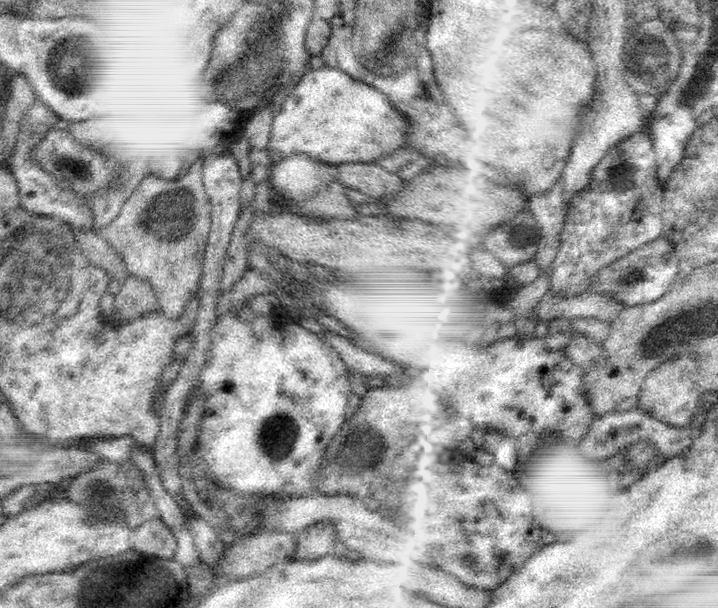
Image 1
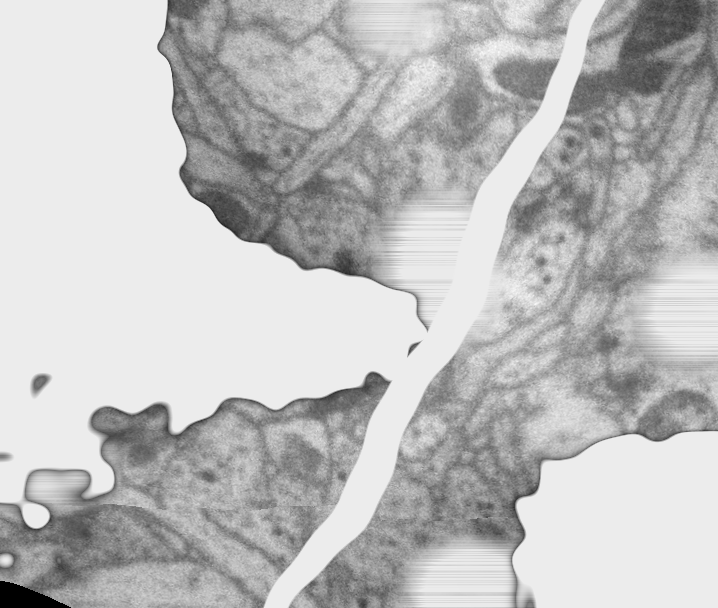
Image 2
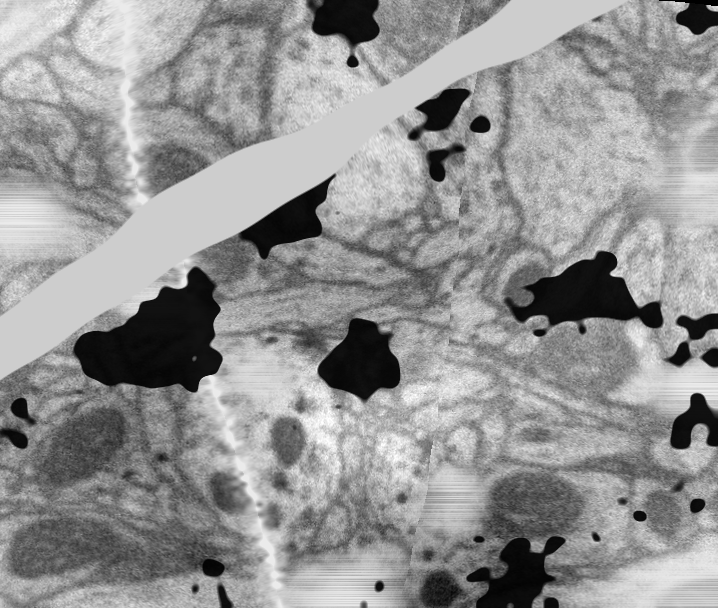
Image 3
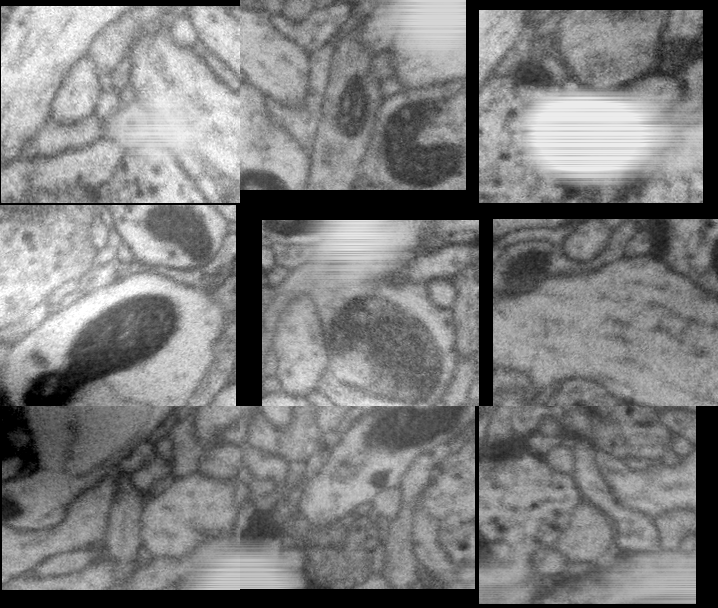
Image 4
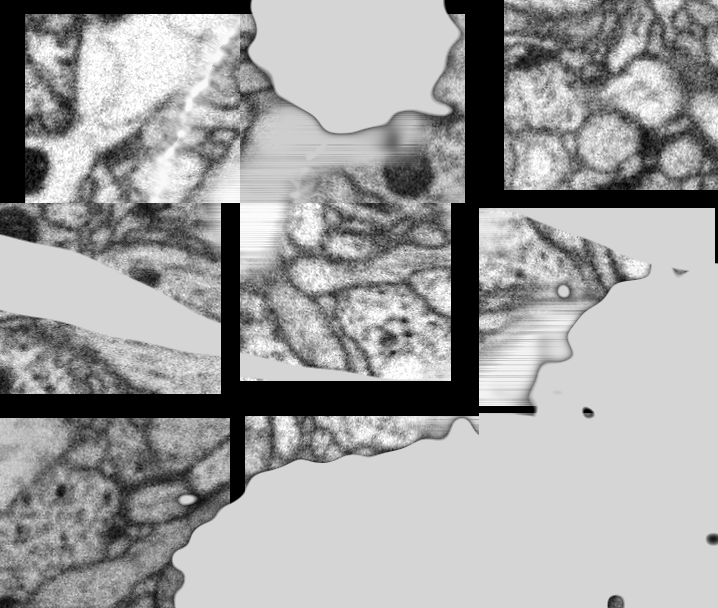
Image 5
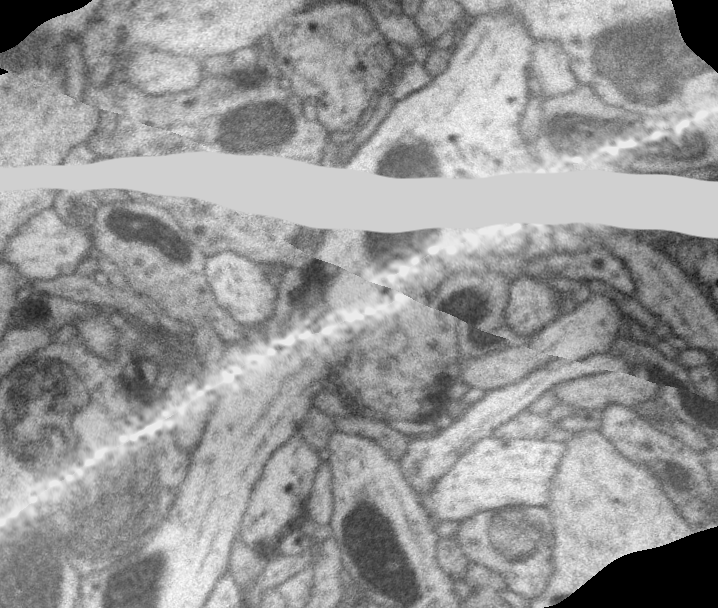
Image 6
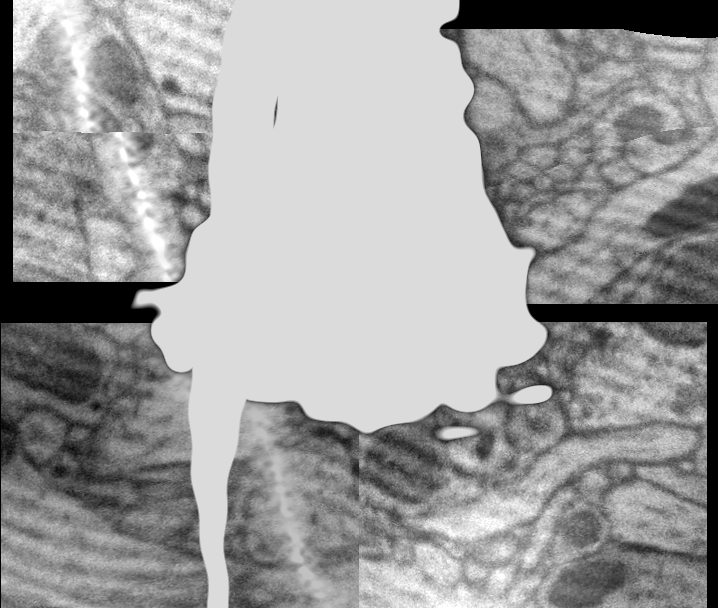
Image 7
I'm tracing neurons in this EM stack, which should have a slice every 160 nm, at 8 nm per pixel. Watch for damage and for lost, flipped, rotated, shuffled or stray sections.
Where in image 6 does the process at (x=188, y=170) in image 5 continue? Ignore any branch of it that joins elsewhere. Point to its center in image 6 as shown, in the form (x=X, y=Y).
(x=45, y=248)

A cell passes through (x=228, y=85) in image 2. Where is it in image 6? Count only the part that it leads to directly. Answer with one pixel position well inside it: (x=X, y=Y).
(x=521, y=426)

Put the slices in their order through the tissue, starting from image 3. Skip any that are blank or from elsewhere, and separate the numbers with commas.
3, 1, 7, 6, 2, 5, 4

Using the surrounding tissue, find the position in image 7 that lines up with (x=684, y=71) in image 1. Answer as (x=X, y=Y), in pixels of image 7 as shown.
(x=34, y=40)

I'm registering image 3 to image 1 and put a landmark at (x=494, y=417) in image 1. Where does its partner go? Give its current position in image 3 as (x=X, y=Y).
(x=465, y=453)

